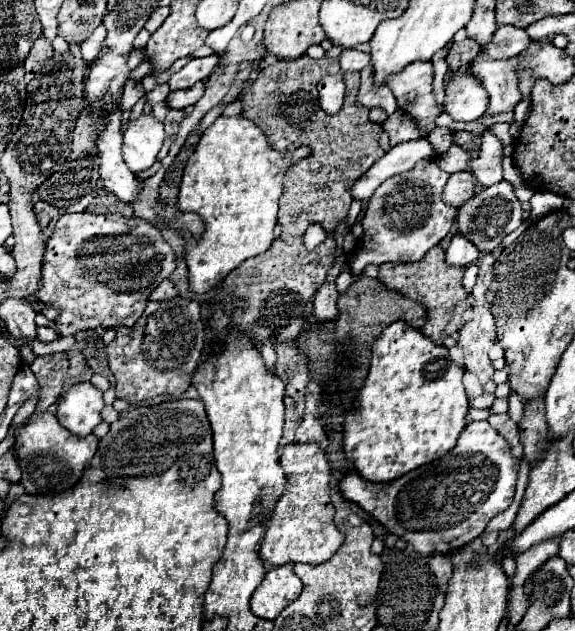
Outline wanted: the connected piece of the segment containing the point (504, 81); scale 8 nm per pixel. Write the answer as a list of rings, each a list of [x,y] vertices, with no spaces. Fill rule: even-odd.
[[[480,54],[472,62],[472,74],[482,82],[486,92],[490,94],[488,114],[496,112],[512,112],[520,100],[518,80],[516,80],[518,60],[490,60]]]

